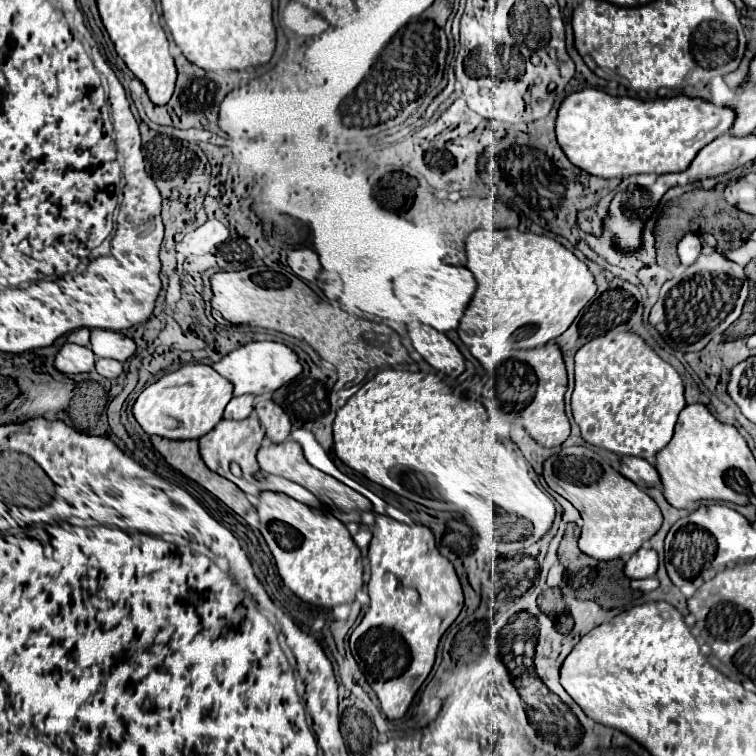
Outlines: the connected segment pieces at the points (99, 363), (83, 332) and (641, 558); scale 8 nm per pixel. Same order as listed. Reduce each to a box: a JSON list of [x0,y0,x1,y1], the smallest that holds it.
[[96,358,124,378],[68,328,90,346],[624,546,658,578]]

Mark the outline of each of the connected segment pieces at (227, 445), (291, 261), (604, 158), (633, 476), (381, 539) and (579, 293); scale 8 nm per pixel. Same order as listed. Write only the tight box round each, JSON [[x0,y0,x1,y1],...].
[[200,416,322,508],[288,248,322,282],[556,88,734,178],[620,456,660,490],[350,516,464,720],[458,230,596,370]]

